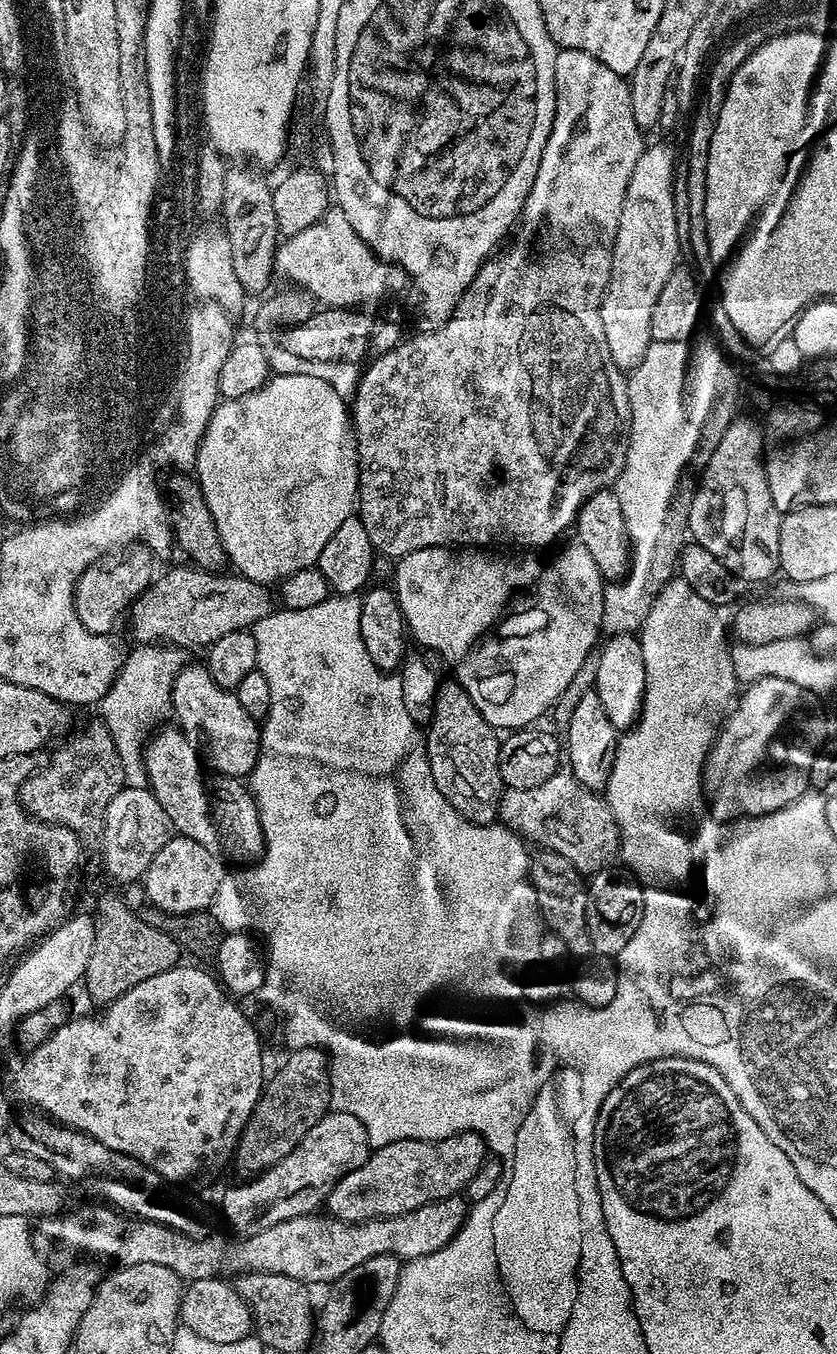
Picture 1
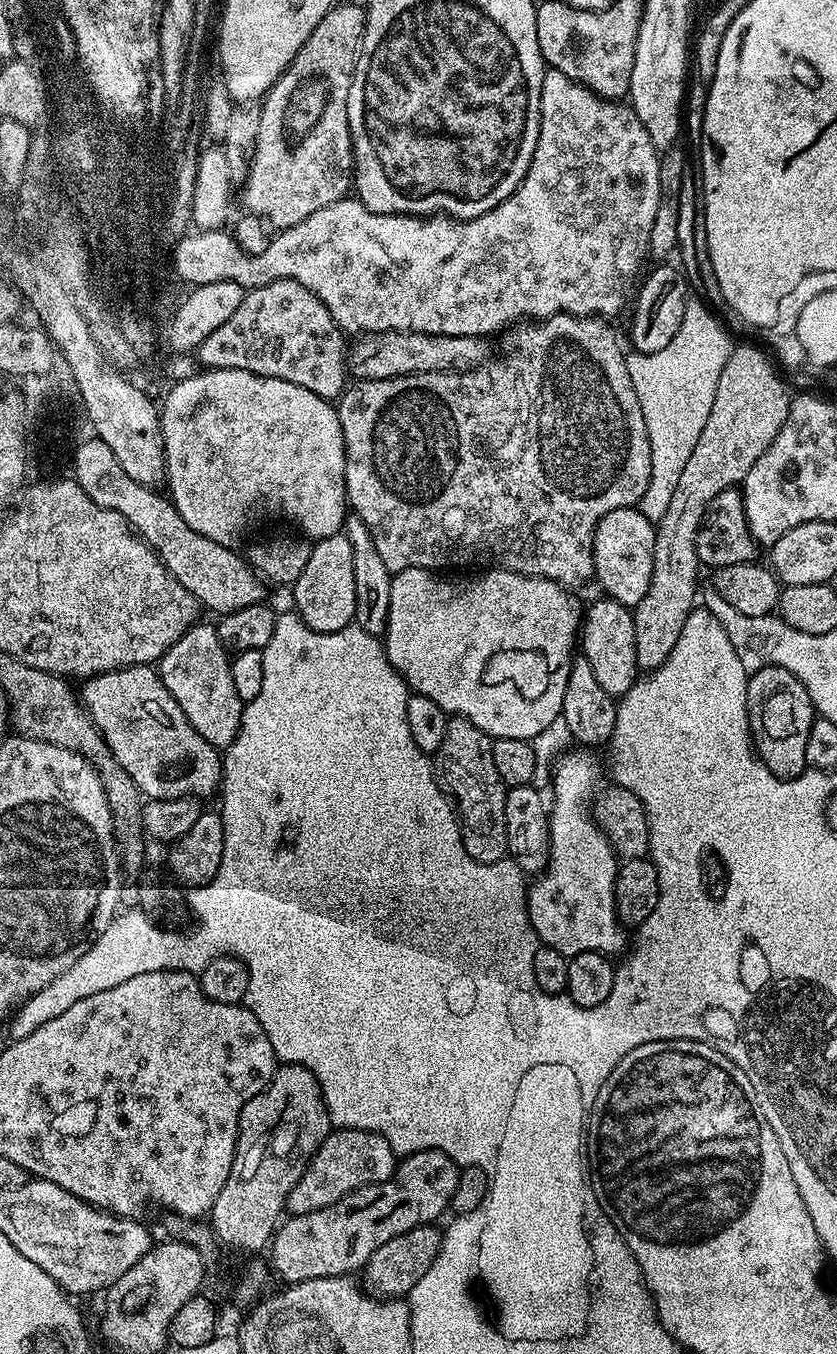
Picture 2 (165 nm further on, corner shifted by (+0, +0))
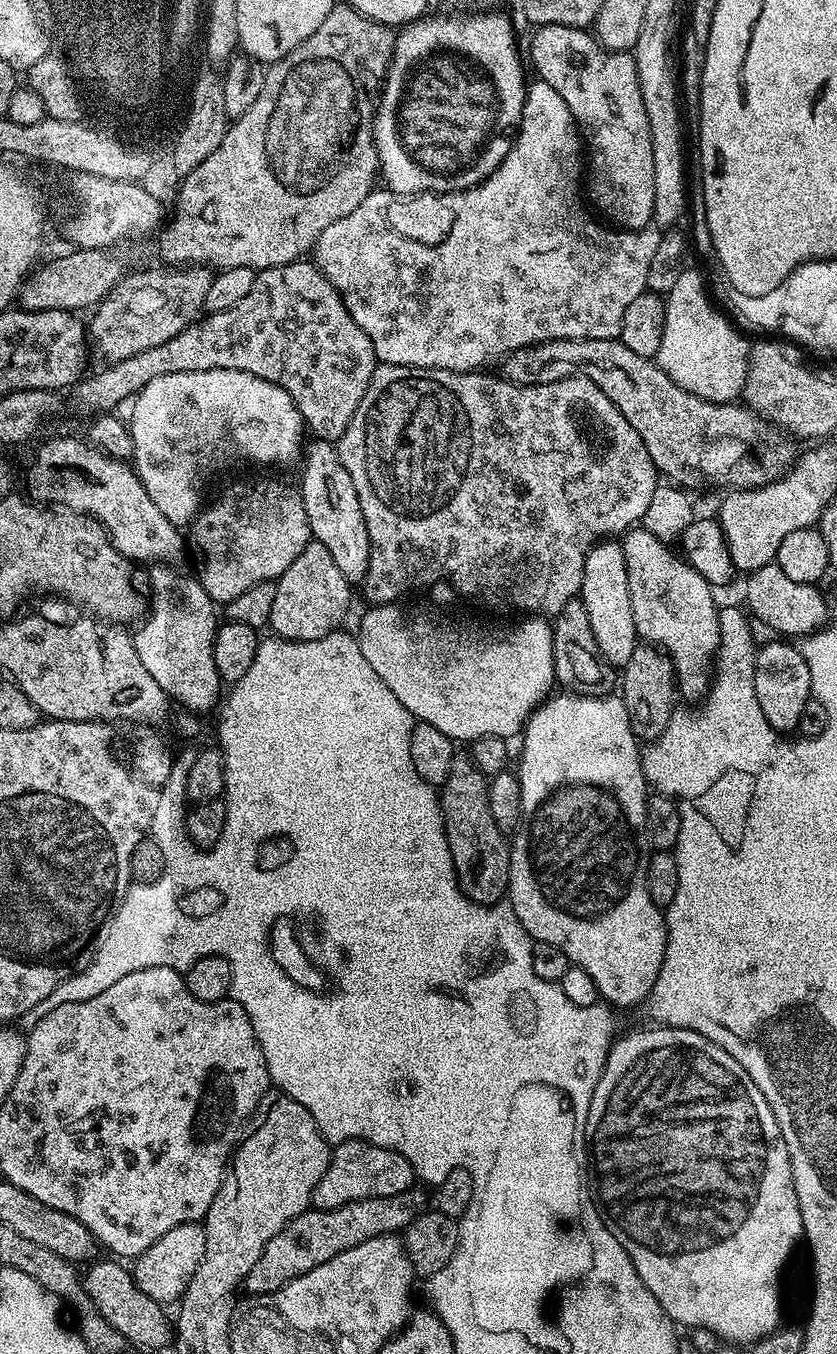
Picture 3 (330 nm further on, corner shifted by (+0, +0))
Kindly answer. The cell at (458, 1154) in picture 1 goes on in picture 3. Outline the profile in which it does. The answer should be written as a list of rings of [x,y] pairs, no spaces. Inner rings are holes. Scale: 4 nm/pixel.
[[[409,1190],[402,1194],[394,1194],[390,1198],[366,1198],[358,1202],[350,1202],[341,1208],[303,1212],[301,1216],[289,1222],[282,1231],[274,1234],[274,1238],[270,1238],[270,1242],[266,1242],[266,1250],[262,1250],[258,1262],[254,1262],[250,1274],[246,1274],[242,1285],[243,1291],[246,1290],[245,1293],[254,1296],[270,1294],[288,1281],[314,1270],[314,1266],[322,1266],[322,1262],[330,1262],[330,1258],[334,1258],[334,1254],[342,1254],[342,1250],[350,1250],[375,1236],[403,1233],[410,1221],[420,1215],[425,1207],[423,1194],[416,1191]]]

